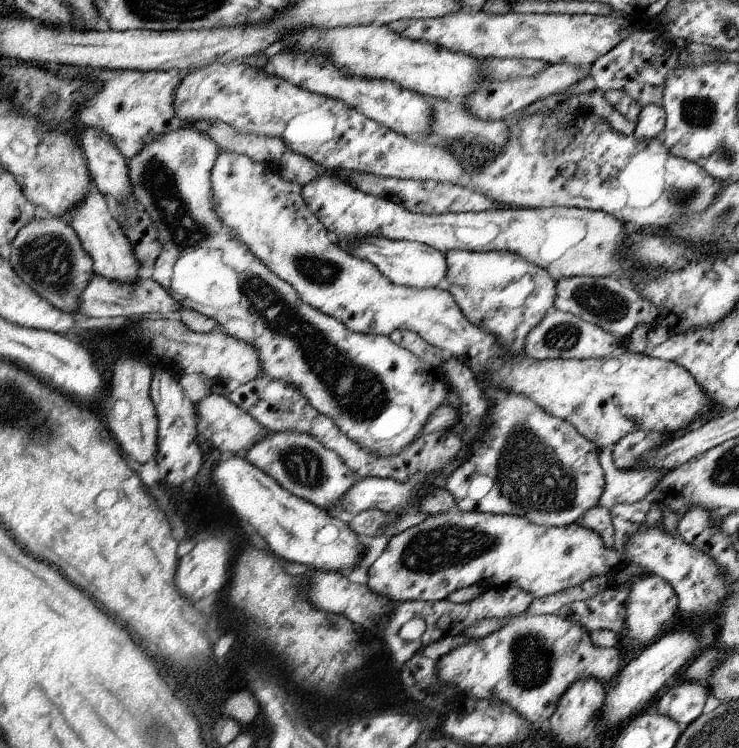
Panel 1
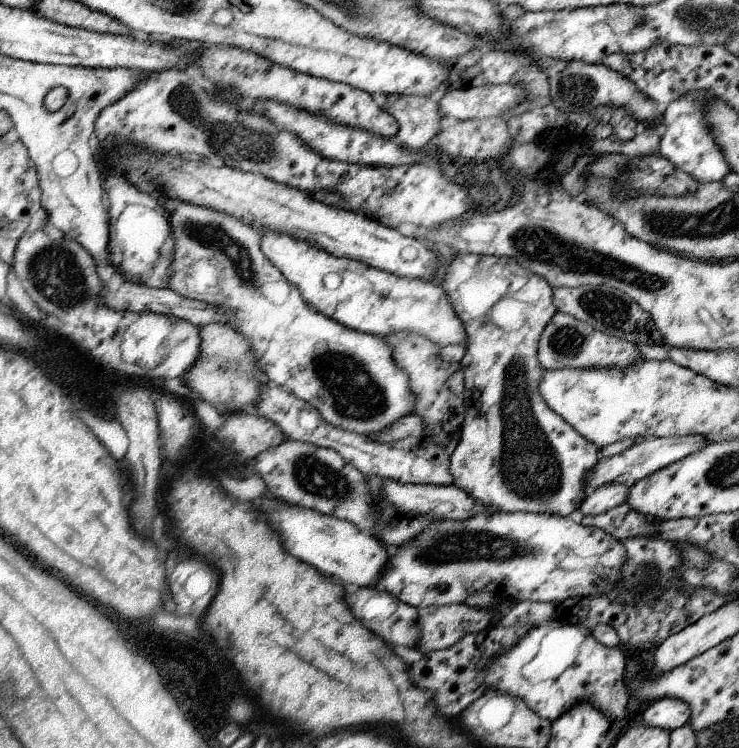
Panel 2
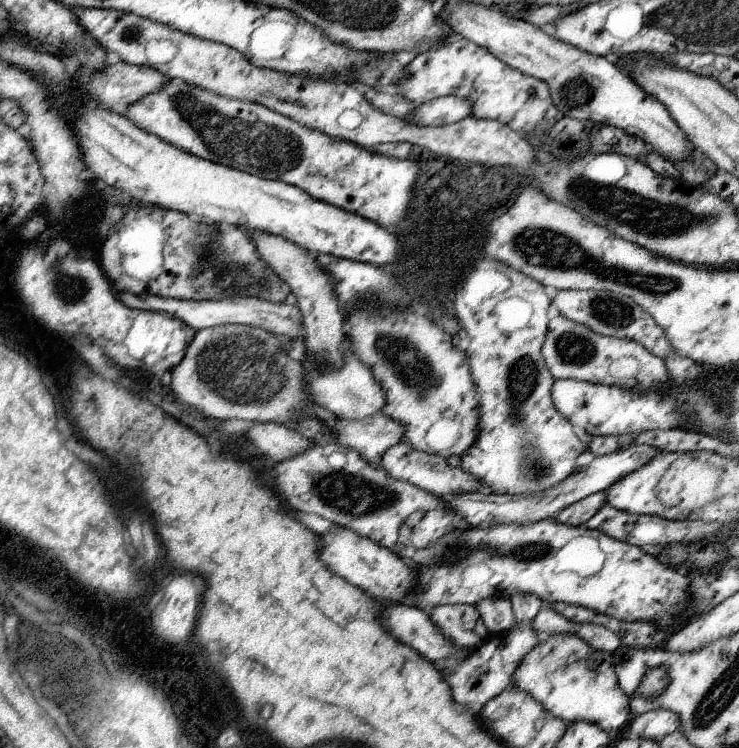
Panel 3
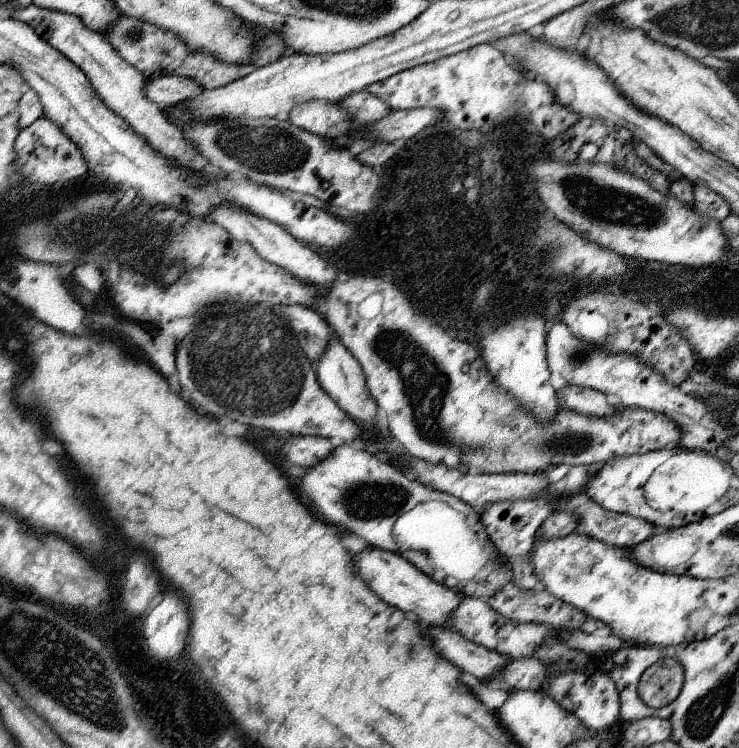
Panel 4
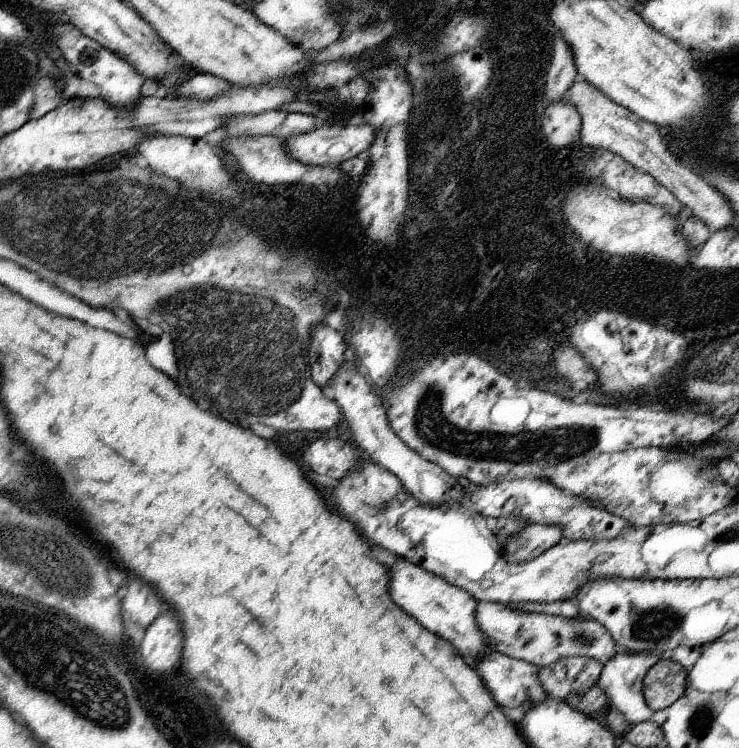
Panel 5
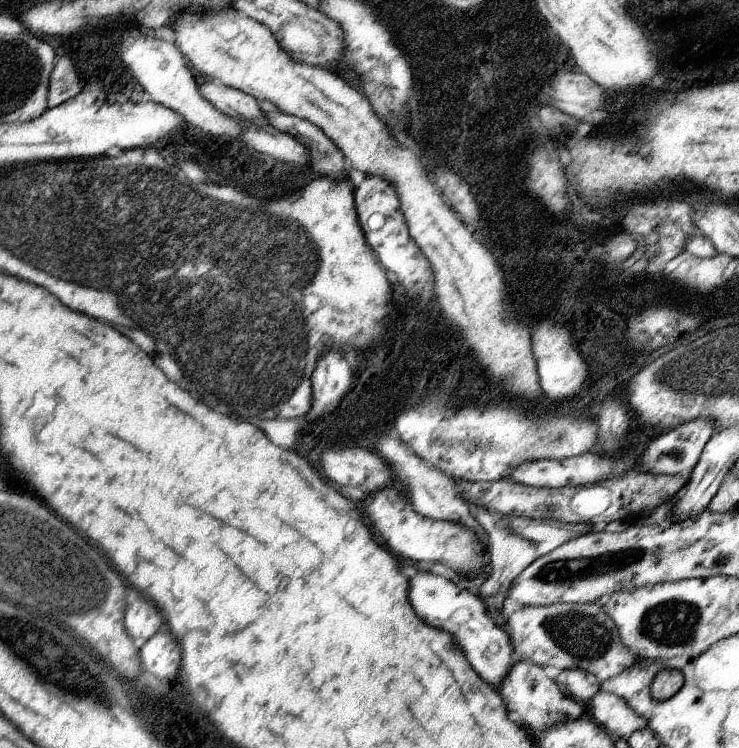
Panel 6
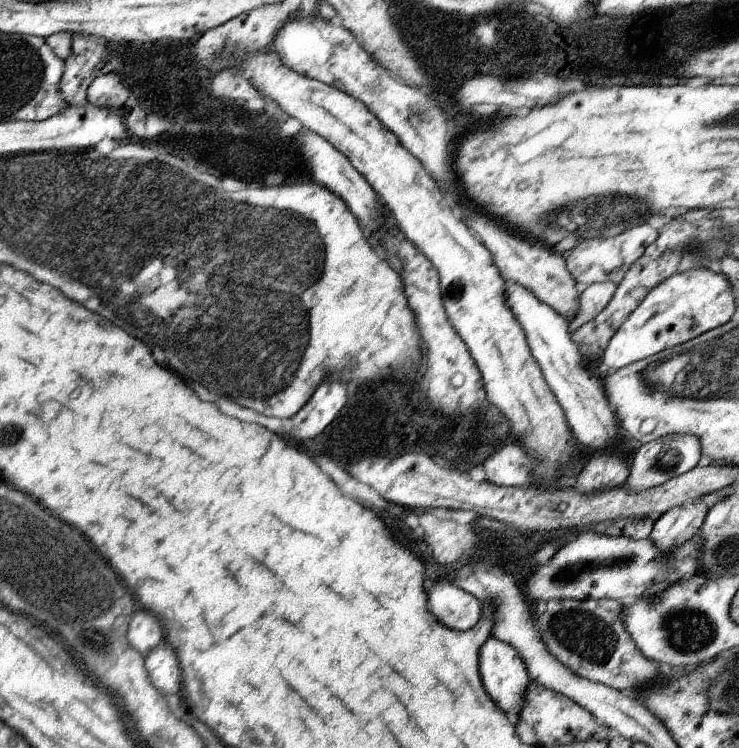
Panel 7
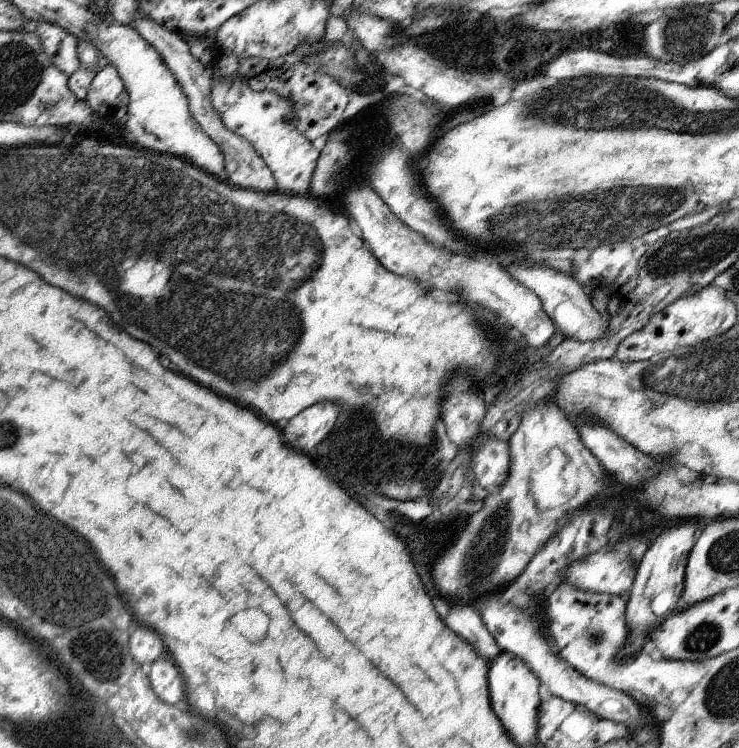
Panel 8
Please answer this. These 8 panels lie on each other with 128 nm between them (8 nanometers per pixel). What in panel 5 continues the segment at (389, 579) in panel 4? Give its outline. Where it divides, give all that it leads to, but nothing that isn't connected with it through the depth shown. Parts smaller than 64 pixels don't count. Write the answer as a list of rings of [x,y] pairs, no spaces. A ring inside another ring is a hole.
[[[400,562],[392,568],[390,580],[392,600],[410,616],[414,616],[432,634],[438,634],[452,642],[462,658],[485,657],[490,652],[487,638],[480,630],[476,615],[478,601],[465,589],[428,572],[411,562]]]

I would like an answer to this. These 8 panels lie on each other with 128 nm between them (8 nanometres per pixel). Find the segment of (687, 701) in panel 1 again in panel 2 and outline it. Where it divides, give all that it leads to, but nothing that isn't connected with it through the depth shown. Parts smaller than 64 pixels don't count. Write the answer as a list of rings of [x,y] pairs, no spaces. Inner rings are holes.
[[[663,698],[644,712],[644,725],[672,732],[689,722],[690,707],[681,699]]]

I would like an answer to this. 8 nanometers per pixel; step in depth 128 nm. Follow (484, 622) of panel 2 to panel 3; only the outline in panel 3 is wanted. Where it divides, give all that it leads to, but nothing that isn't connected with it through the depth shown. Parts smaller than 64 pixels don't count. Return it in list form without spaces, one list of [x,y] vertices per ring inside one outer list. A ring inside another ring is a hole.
[[[438,605],[430,615],[442,634],[460,648],[472,649],[490,638],[476,605]]]

